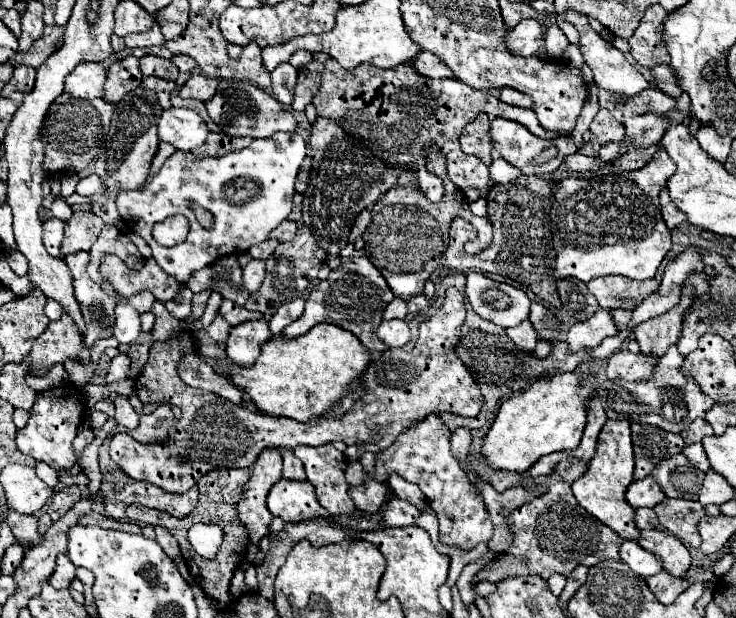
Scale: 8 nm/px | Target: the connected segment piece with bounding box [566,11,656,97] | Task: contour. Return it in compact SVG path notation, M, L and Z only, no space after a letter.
M568 11L568 13L566 13L566 19L568 19L568 21L578 29L578 33L580 33L580 43L578 43L578 47L580 47L580 51L582 51L582 57L584 57L586 65L592 69L594 81L596 81L598 87L602 87L602 89L606 89L606 91L612 91L612 93L616 93L616 95L624 95L624 97L628 97L628 95L638 95L640 91L644 91L644 89L648 89L648 87L656 87L654 81L648 81L634 65L630 65L630 63L624 59L624 55L622 55L610 41L602 39L602 37L590 27L588 17L584 17L582 13L576 13L576 11Z

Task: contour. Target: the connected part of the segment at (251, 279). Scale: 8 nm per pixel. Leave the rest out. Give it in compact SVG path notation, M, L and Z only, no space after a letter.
M252 259L244 267L244 287L250 293L254 293L256 289L260 289L260 285L264 281L264 267L266 267L266 263L264 261L256 261L256 259Z

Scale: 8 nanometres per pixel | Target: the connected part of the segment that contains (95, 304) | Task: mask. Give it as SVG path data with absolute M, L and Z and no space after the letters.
M86 251L66 255L64 261L74 275L76 301L80 305L80 311L82 311L86 327L88 327L84 345L86 345L86 349L90 349L96 339L112 335L116 299L88 277L86 267L88 267L90 255Z

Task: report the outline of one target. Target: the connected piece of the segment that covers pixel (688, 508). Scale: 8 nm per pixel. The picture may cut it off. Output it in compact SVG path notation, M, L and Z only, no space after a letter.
M664 499L654 507L654 513L660 525L678 537L684 545L698 547L698 521L704 517L704 507L698 501L684 501L684 499Z

